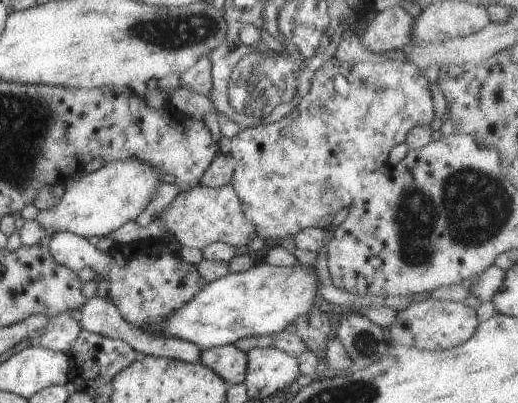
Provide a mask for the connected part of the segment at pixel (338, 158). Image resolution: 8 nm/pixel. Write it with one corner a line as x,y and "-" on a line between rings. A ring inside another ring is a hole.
334,57
318,67
310,83
310,91
288,115
272,123
242,128
230,140
229,154
235,166
229,185
242,203
244,217
254,225
255,235
264,241
283,240
308,227
324,230
336,211
354,201
366,175
387,163
388,151
404,143
412,127
434,119
429,82
423,71
411,63
388,58
378,59
378,63
340,62
-
334,75
346,79
346,95
334,90

